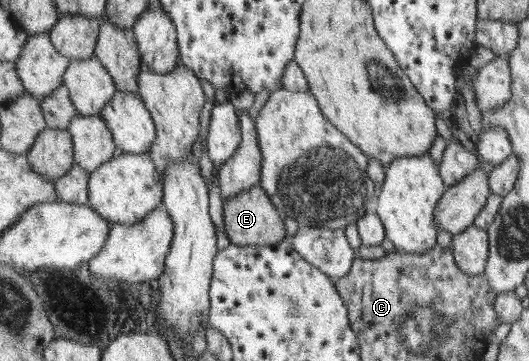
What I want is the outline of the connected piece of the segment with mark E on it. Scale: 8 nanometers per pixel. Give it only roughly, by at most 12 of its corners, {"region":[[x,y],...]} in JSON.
{"region":[[260,184],[224,203],[235,245],[278,245],[283,215]]}

